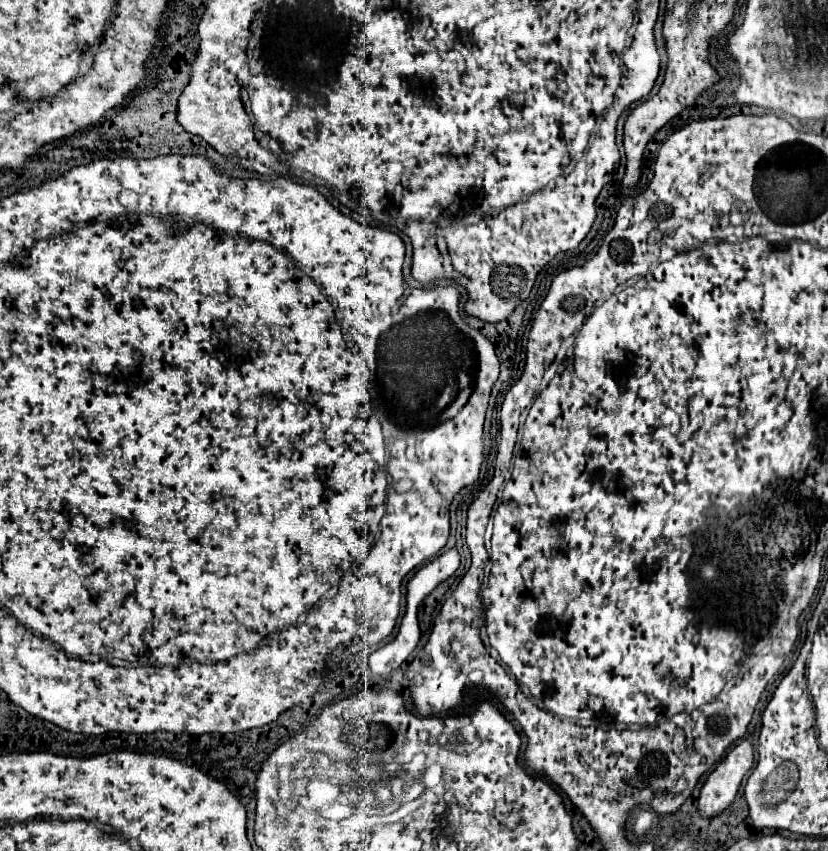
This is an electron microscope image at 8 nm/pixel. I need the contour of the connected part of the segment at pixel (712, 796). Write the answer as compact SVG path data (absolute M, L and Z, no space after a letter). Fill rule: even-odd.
M743 740L715 766L715 770L707 776L699 800L697 810L701 818L715 818L729 808L737 796L743 776L753 766L753 746L751 740Z

